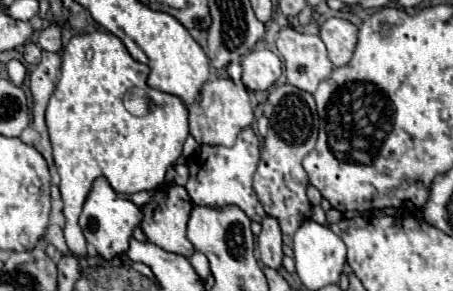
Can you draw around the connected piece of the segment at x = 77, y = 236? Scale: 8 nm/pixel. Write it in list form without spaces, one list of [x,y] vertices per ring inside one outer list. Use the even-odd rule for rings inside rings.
[[[93,31],[85,35],[73,37],[67,47],[63,49],[63,59],[61,59],[61,77],[59,83],[49,99],[47,107],[47,127],[49,127],[49,137],[53,145],[53,159],[57,165],[57,171],[61,175],[61,197],[63,197],[63,215],[65,215],[65,241],[69,243],[69,251],[77,257],[87,253],[87,242],[83,236],[83,231],[78,220],[81,215],[81,207],[85,203],[85,195],[89,193],[89,187],[93,185],[93,179],[99,175],[107,177],[111,187],[121,193],[121,195],[133,195],[137,191],[149,191],[159,187],[165,181],[165,171],[173,161],[181,157],[183,143],[189,135],[189,121],[187,121],[187,107],[177,99],[175,95],[151,89],[147,85],[147,75],[149,67],[135,61],[125,45],[113,35],[105,31]],[[135,85],[143,87],[147,93],[147,99],[157,99],[155,109],[151,109],[149,115],[145,117],[133,117],[125,107],[123,107],[123,95],[133,89]]]

